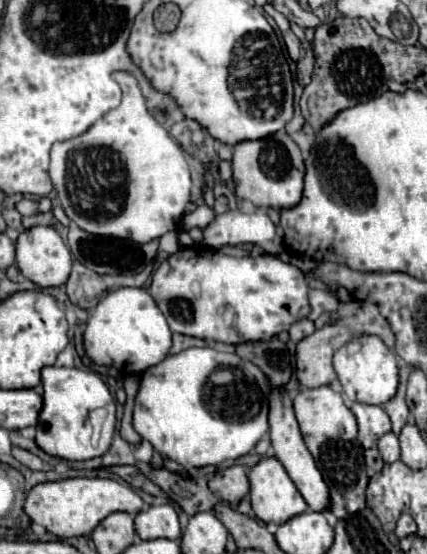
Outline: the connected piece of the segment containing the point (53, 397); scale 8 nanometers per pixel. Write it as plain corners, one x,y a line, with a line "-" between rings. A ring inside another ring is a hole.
43,367
43,409
35,425
37,445
55,457
67,461
81,461
101,456
100,438
110,424
115,425
116,400
111,397
107,385
93,371
81,371
77,367

